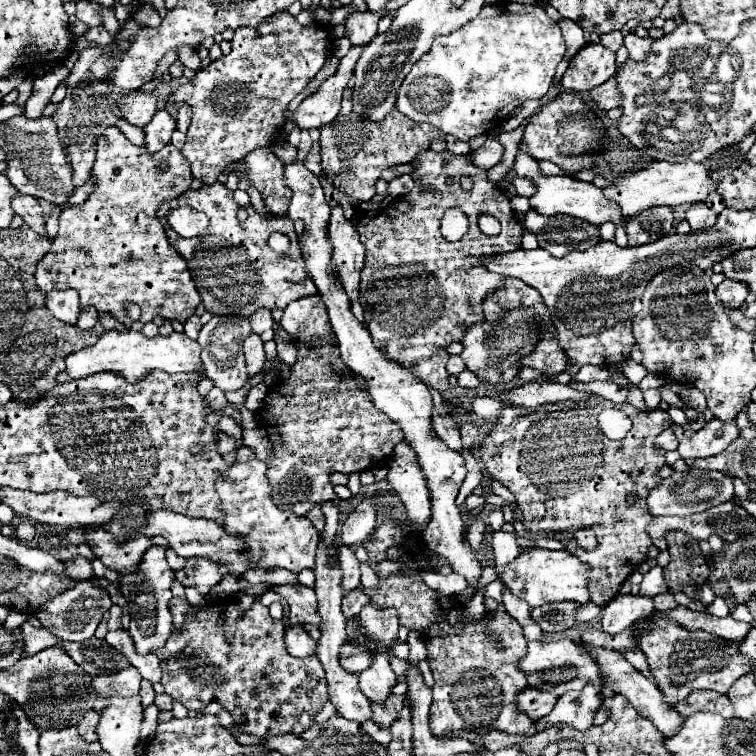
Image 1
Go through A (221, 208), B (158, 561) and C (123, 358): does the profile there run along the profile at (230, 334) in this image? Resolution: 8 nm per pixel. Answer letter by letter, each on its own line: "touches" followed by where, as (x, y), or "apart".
A: touches (231, 314)
B: apart
C: touches (199, 354)

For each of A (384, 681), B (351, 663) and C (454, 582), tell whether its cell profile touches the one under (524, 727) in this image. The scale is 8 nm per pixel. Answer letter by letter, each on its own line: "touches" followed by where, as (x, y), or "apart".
A: apart
B: apart
C: touches (432, 588)

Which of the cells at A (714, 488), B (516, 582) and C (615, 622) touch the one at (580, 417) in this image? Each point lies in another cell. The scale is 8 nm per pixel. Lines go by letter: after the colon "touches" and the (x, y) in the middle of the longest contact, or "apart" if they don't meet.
A: touches (646, 501)
B: touches (590, 569)
C: touches (610, 600)

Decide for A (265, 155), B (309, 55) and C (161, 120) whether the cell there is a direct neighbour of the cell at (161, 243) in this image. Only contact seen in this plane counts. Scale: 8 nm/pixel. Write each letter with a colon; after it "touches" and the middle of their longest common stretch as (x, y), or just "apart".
A: apart
B: touches (188, 163)
C: touches (157, 150)

